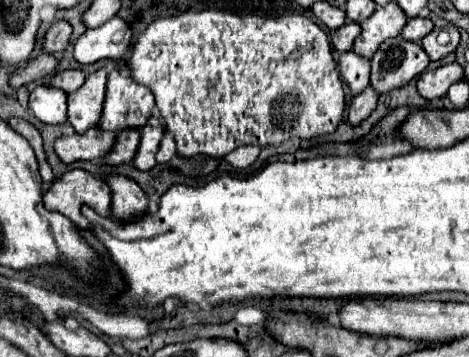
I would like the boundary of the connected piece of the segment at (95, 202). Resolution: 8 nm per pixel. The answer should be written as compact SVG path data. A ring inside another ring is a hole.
M72 170L52 182L52 186L44 192L44 204L48 210L70 218L78 228L90 230L80 208L90 206L100 216L110 218L112 192L102 178L94 178L84 170Z

